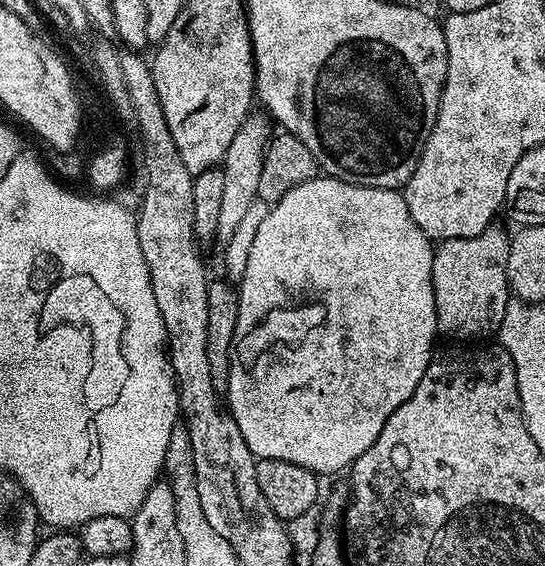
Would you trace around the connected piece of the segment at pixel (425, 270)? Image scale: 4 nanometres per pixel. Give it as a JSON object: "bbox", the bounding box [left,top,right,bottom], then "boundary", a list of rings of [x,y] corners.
{"bbox":[227,176,439,476],"boundary":[[[318,176],[312,178],[307,184],[299,184],[299,188],[291,188],[291,192],[287,192],[287,196],[283,196],[278,202],[274,202],[268,207],[266,219],[259,225],[255,240],[252,241],[251,250],[248,253],[247,270],[239,283],[239,320],[235,324],[233,354],[229,358],[229,389],[227,391],[227,409],[232,414],[235,424],[239,424],[239,432],[243,432],[243,440],[247,440],[247,448],[251,448],[254,456],[258,459],[287,460],[291,464],[299,464],[303,468],[312,470],[318,476],[324,476],[324,474],[337,474],[340,470],[342,472],[348,471],[353,462],[359,460],[359,456],[363,456],[363,452],[367,452],[367,448],[371,448],[371,444],[375,444],[375,440],[379,440],[379,432],[383,432],[383,424],[387,424],[387,420],[391,420],[391,412],[395,412],[395,408],[402,406],[411,396],[411,392],[415,392],[415,388],[419,388],[419,380],[423,380],[423,372],[427,372],[429,361],[435,357],[433,337],[437,338],[439,333],[436,324],[435,292],[432,291],[434,247],[434,243],[423,232],[423,228],[419,228],[419,224],[415,224],[415,220],[411,220],[411,212],[407,212],[407,200],[401,190],[371,188],[370,186],[344,182],[338,178]]]}

